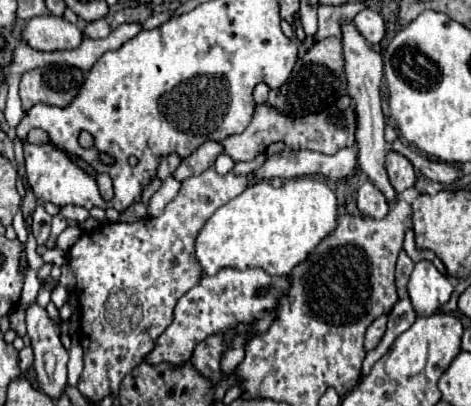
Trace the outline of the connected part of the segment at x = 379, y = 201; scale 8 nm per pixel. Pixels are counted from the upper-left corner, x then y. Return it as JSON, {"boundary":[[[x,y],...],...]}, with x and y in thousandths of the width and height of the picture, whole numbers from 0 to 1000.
{"boundary":[[[788,443],[771,448],[766,463],[758,468],[758,507],[766,527],[788,532],[788,537],[813,537],[826,522],[822,488]]]}

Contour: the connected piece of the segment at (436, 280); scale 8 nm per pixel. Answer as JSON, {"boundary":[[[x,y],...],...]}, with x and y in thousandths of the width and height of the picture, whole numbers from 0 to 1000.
{"boundary":[[[894,640],[868,685],[868,734],[890,778],[924,773],[941,749],[953,744],[962,700],[911,645]]]}

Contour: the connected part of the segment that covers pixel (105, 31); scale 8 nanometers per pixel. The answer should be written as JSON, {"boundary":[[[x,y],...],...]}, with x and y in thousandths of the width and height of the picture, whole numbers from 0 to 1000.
{"boundary":[[[223,44],[176,64],[176,84],[185,94],[223,94],[223,89],[231,89],[231,79],[236,79],[236,69],[231,69],[231,54]]]}

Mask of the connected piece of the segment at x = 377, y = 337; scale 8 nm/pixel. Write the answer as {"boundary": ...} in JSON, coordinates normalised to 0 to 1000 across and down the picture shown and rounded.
{"boundary":[[[809,778],[800,783],[775,818],[775,867],[800,857],[800,847],[809,842],[813,833],[813,818],[817,818],[817,798],[822,798],[822,778]]]}

